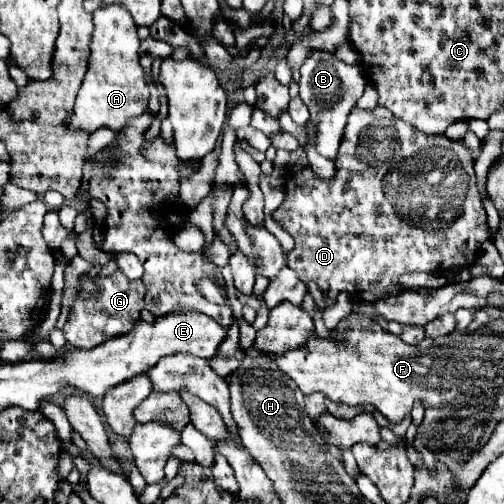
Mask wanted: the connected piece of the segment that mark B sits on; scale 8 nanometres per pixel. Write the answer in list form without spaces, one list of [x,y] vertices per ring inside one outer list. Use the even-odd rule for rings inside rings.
[[[311,50],[307,60],[301,66],[301,100],[307,104],[309,112],[311,112],[311,120],[315,122],[315,132],[317,136],[335,136],[335,154],[331,152],[331,148],[323,142],[317,144],[317,150],[321,156],[325,158],[335,158],[337,156],[337,148],[339,142],[343,138],[343,128],[347,122],[349,112],[353,110],[353,106],[357,104],[357,100],[363,94],[367,80],[363,76],[363,70],[359,70],[359,66],[349,66],[345,62],[341,62],[335,52],[327,52],[327,50]]]

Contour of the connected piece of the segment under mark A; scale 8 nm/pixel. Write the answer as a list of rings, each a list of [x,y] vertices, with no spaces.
[[[109,4],[93,14],[95,30],[89,44],[87,74],[77,92],[73,116],[67,122],[75,130],[97,130],[111,128],[121,132],[135,116],[141,116],[149,104],[149,86],[145,72],[139,64],[139,36],[137,26],[131,22],[131,14],[119,4]]]

